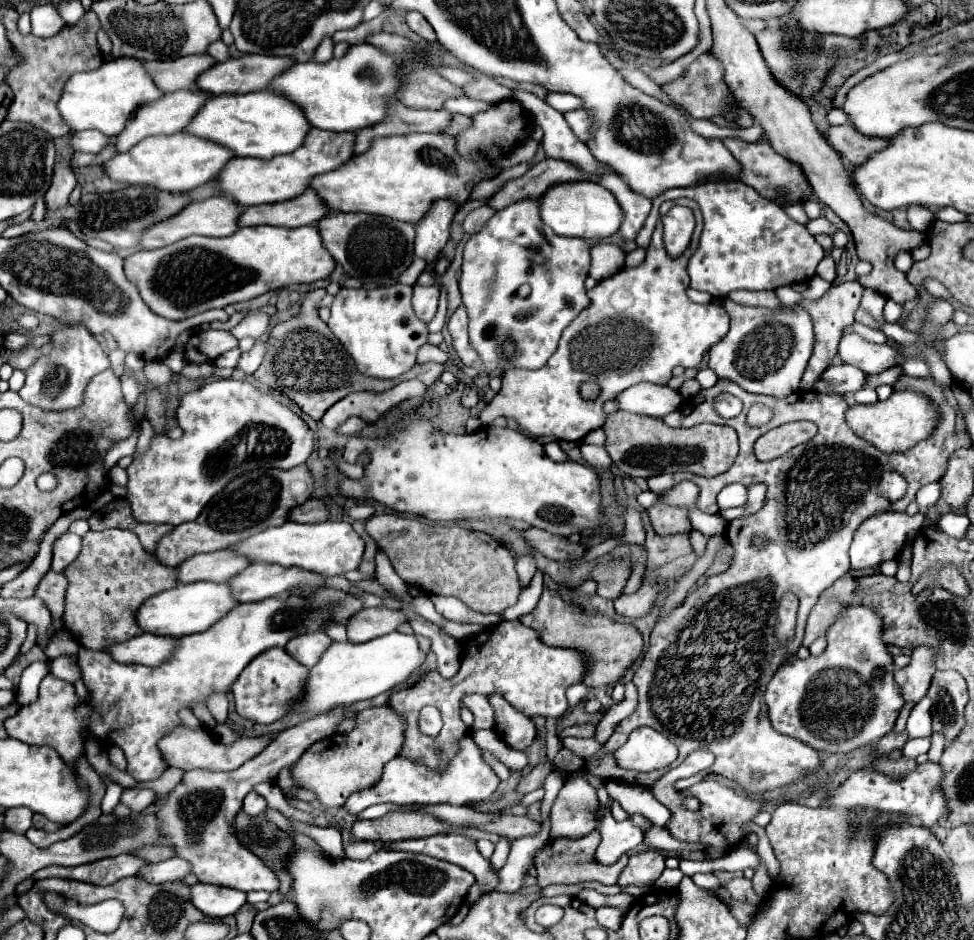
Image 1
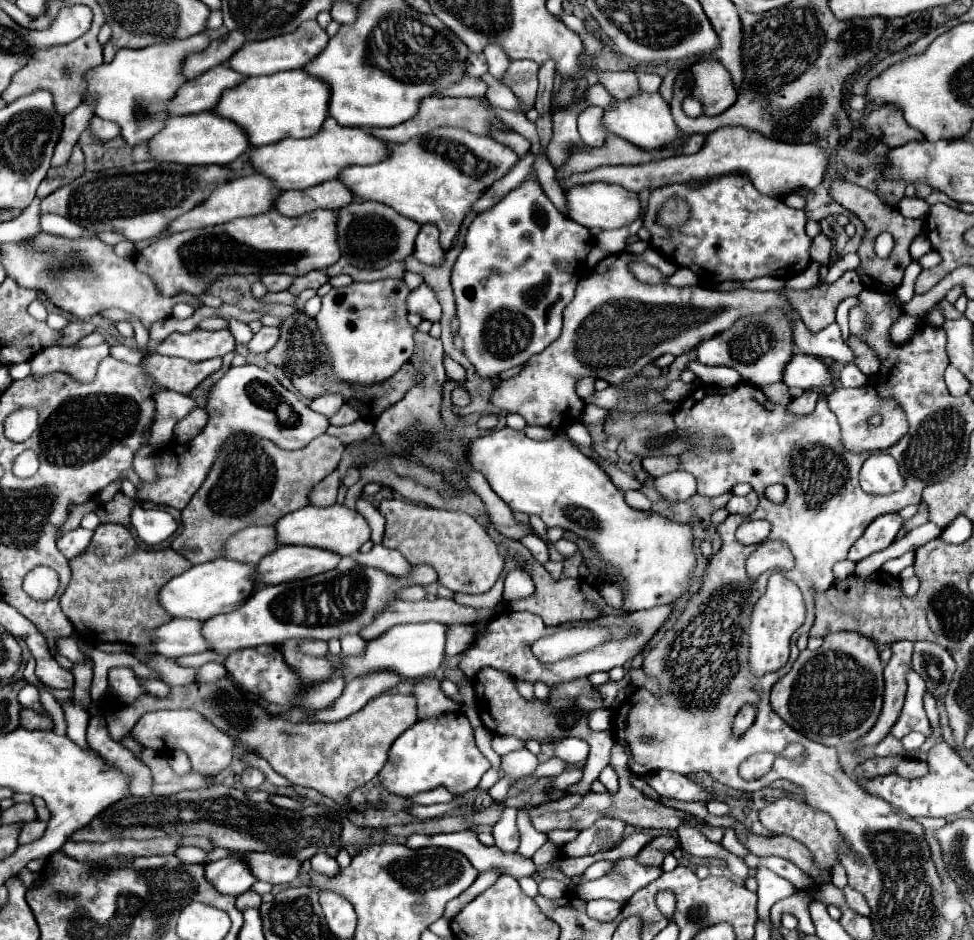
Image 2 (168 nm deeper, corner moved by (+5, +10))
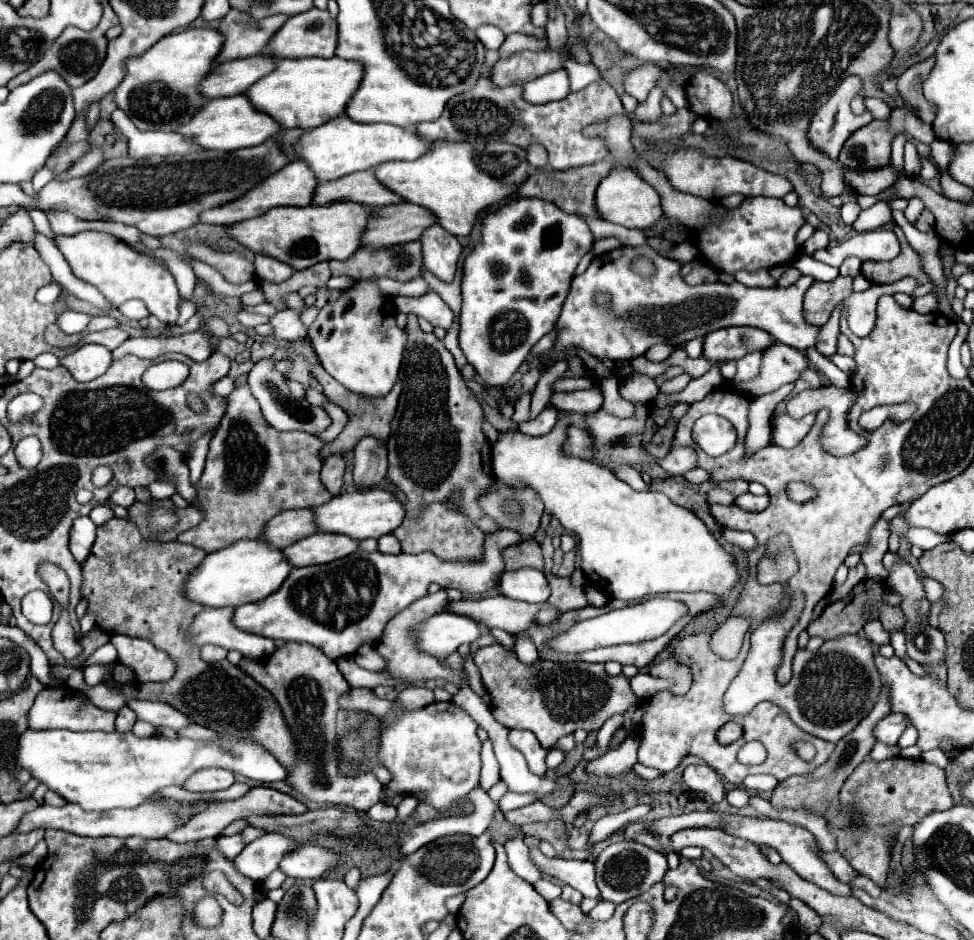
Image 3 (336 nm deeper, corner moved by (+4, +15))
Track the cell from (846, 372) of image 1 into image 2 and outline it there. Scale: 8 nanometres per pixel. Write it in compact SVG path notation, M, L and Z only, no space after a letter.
M801 352L789 360L783 374L783 382L789 388L791 386L797 386L803 390L809 390L813 386L823 388L833 384L833 374L831 374L831 366L825 360Z

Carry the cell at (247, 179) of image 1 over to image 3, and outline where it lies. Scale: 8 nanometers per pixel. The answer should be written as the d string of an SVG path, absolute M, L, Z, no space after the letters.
M340 115L332 121L328 121L322 127L312 129L306 133L298 145L296 151L302 161L310 165L314 175L320 181L330 181L338 179L356 171L366 171L372 167L378 167L388 161L414 161L422 155L426 155L432 149L432 141L422 139L414 129L402 129L396 125L386 125L386 123L356 123L348 119L346 115Z

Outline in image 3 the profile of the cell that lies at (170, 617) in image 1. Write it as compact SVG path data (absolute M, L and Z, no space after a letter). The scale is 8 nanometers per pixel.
M246 539L210 553L194 569L194 573L190 573L186 581L186 595L190 595L192 601L198 601L204 607L238 607L244 603L260 601L262 597L278 591L290 571L292 565L282 549L272 547L264 539Z

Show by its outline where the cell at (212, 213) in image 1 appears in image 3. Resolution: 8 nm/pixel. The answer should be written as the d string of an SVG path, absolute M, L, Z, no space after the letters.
M292 161L282 171L274 173L274 177L268 177L264 181L264 185L258 185L258 189L252 189L250 193L246 193L246 197L240 197L238 201L232 201L230 205L222 205L218 209L210 209L210 213L202 213L202 223L234 225L238 221L260 217L266 211L270 211L272 207L280 207L280 205L304 207L304 205L310 205L312 197L314 197L314 191L316 191L316 185L318 185L318 179L314 179L314 173L308 167L308 163Z

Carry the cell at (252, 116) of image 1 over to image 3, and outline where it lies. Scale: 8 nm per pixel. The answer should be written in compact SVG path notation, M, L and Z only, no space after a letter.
M306 57L306 59L280 59L276 69L256 81L246 95L250 101L258 105L258 109L266 109L266 113L274 113L278 121L282 121L284 129L314 129L330 119L344 115L346 105L354 97L360 81L362 81L362 63L348 61L340 57Z

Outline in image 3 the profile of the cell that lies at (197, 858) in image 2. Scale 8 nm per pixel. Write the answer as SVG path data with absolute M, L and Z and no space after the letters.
M234 835L234 837L218 837L218 847L224 853L224 857L234 859L238 853L242 853L242 849L246 847L242 835Z

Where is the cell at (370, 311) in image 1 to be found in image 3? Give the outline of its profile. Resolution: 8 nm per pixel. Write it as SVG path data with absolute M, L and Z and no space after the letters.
M376 279L358 281L336 301L328 301L310 325L308 337L320 365L348 391L376 399L394 387L404 355L406 333L396 325L394 305L376 289Z

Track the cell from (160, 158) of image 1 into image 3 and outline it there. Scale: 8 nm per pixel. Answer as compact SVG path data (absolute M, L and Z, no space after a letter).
M242 93L242 95L234 95L234 97L210 99L202 109L198 109L198 113L186 125L180 125L176 131L194 139L204 149L234 151L234 149L242 149L242 147L260 145L262 141L276 135L280 129L282 129L280 123L272 115L258 111L250 103L250 99Z

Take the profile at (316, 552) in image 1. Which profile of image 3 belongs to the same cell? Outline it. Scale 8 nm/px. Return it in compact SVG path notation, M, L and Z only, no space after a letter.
M372 487L372 489L364 489L364 491L336 495L326 505L314 507L314 515L316 515L316 525L320 531L342 533L342 535L348 535L354 539L368 539L368 537L378 539L386 533L392 533L404 521L406 509L392 491Z

